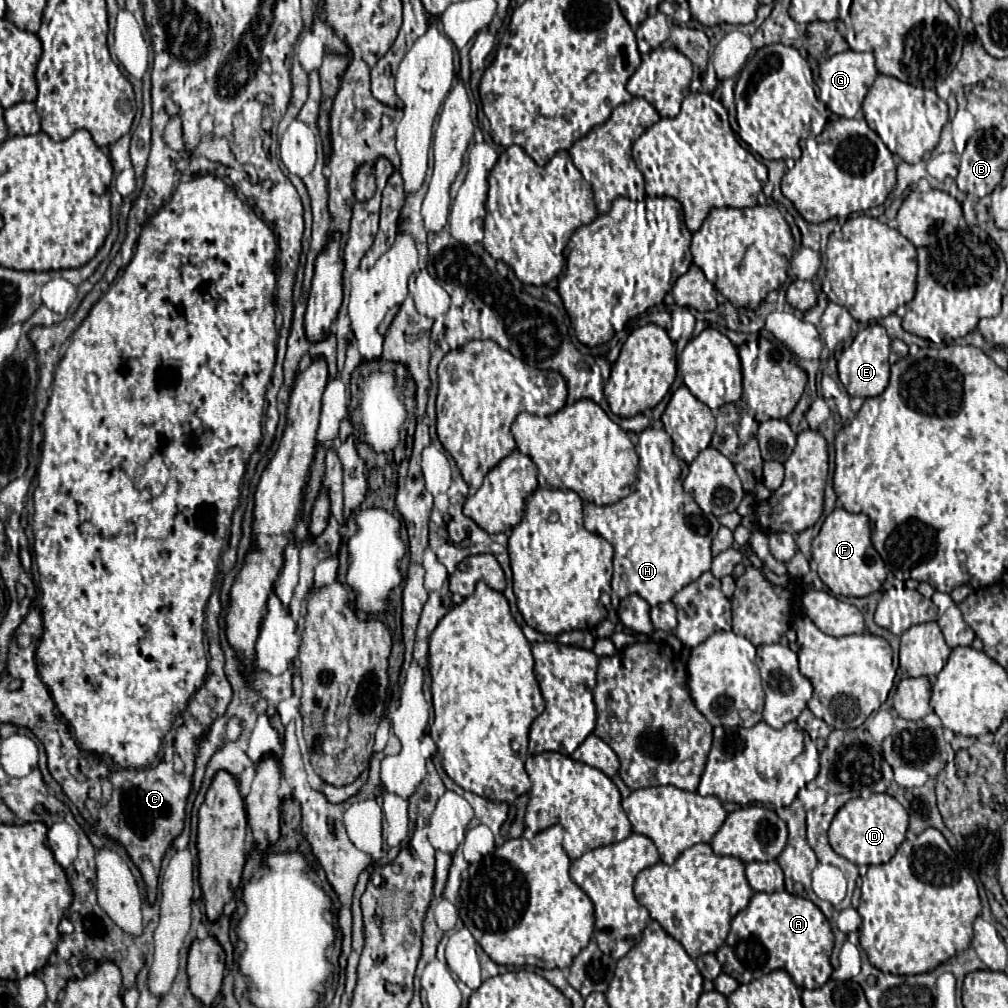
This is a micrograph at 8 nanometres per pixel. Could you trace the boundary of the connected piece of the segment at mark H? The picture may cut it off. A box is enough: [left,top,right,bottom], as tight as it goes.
[584,429,720,605]

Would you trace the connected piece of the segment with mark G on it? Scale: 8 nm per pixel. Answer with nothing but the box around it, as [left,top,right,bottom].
[816,49,878,117]

